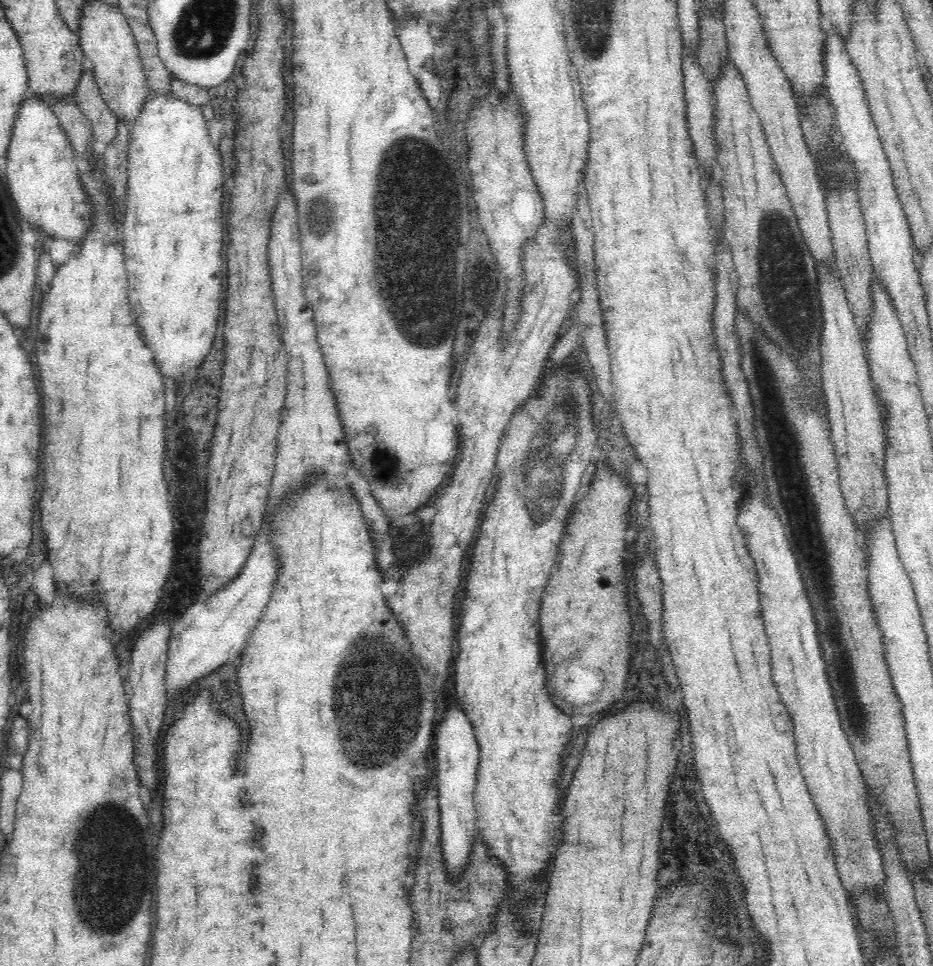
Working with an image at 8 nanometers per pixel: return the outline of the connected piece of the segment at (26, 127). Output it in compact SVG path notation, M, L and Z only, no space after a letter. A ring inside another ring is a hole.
M36 94L22 99L10 127L10 140L5 158L7 184L12 190L12 198L20 210L20 216L25 220L24 227L28 227L38 234L43 233L49 237L59 237L75 243L82 236L86 236L86 230L90 228L91 208L84 188L80 186L80 179L78 179L81 167L74 149L60 126L58 117L54 114L48 101Z

